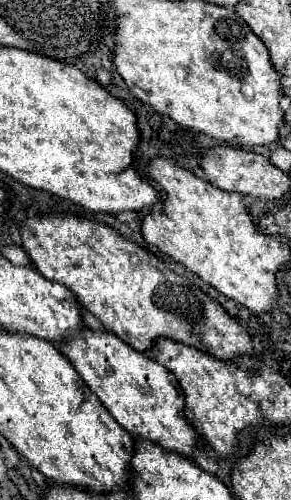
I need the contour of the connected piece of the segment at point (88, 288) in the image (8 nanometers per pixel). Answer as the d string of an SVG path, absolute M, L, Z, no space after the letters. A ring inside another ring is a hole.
M73 214L27 218L21 228L21 238L23 238L25 252L33 260L35 268L47 280L59 282L69 290L73 290L79 302L83 302L83 306L91 314L95 314L107 330L111 330L129 346L139 344L141 352L149 352L159 338L169 338L181 344L195 346L197 350L223 362L231 362L237 356L257 356L257 358L261 356L255 350L247 330L235 318L231 318L217 300L209 298L201 288L191 284L185 276L169 270L155 254L123 238L115 228L103 222L79 218Z

